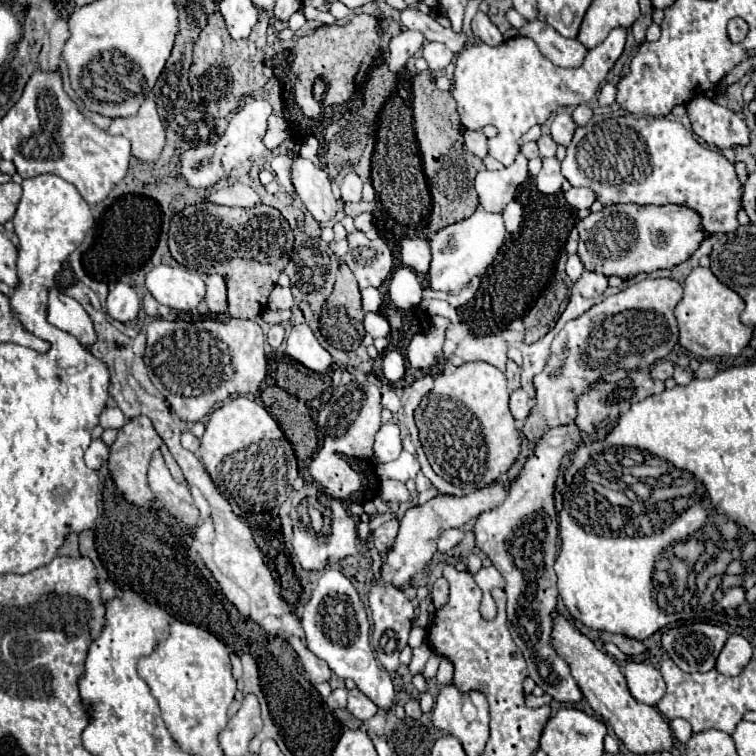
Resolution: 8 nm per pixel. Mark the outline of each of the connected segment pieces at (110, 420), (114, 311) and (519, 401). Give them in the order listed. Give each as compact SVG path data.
M116 405L106 407L102 412L102 417L100 417L100 425L102 425L104 429L108 429L108 427L120 429L124 423L126 423L126 417L120 413L120 409L118 409Z
M116 283L108 293L106 309L112 319L130 323L136 319L136 315L140 311L140 297L136 295L136 291L130 285Z
M516 389L510 395L510 411L512 411L514 419L524 421L530 415L530 409L532 409L532 399L528 397L528 393L522 389Z

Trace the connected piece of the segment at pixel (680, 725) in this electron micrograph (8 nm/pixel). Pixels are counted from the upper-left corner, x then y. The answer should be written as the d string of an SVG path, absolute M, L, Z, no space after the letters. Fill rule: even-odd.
M672 719L670 725L672 725L672 731L674 731L676 739L682 741L682 743L686 743L688 737L692 735L692 727L690 727L690 723L686 719Z

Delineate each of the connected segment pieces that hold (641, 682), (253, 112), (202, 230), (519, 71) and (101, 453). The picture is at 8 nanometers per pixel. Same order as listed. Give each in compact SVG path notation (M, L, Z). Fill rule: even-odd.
M628 663L624 675L632 697L644 705L656 705L666 695L662 673L650 663Z
M254 99L248 101L228 123L228 129L224 131L224 135L218 139L218 143L212 147L208 147L206 155L200 155L200 151L188 151L182 155L182 177L188 181L188 185L200 189L200 187L208 187L212 183L216 183L222 177L230 177L230 175L242 175L244 171L248 171L250 163L258 157L258 149L264 147L262 137L266 135L268 129L268 117L272 115L272 107L268 101L264 99Z
M196 203L174 215L172 227L170 227L170 237L168 237L168 247L170 247L172 257L180 265L194 269L198 273L218 273L226 279L228 315L230 317L254 319L266 309L268 295L274 289L278 275L284 271L284 267L290 261L290 251L294 247L294 235L292 235L288 221L282 217L282 213L278 209L262 205L262 203L248 207L248 209L220 207L220 205L212 205L212 203Z
M612 29L604 43L590 49L582 67L566 69L554 65L544 57L532 39L512 37L498 47L488 47L486 43L462 51L456 59L456 89L452 97L456 101L456 111L466 129L482 129L494 125L500 133L488 141L488 153L504 165L512 165L518 155L516 141L528 133L534 125L544 125L548 115L558 109L558 105L582 105L588 103L600 83L606 79L608 71L614 67L624 51L626 29Z
M94 439L84 455L84 463L90 469L100 469L102 463L106 463L106 459L108 459L108 445L102 439Z

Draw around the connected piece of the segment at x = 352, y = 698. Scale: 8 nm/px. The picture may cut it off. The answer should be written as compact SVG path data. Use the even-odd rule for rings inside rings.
M352 689L348 693L348 705L346 709L360 721L368 721L372 719L376 713L378 713L378 705L374 705L362 691L358 689Z

